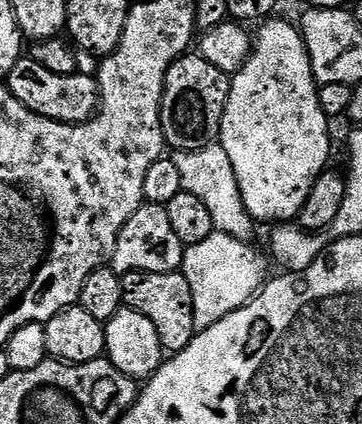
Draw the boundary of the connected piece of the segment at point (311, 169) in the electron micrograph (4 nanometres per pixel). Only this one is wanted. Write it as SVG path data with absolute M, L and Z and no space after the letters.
M267 20L261 26L263 29L259 31L258 37L256 33L256 36L253 38L250 57L242 64L242 69L239 73L233 74L230 82L228 103L226 104L224 119L222 120L222 135L220 138L222 149L228 151L228 160L232 162L232 171L236 171L236 183L240 187L240 195L244 199L246 213L252 215L255 222L258 223L262 223L262 221L270 221L269 223L293 222L297 218L299 211L304 207L304 203L308 203L308 195L312 191L316 179L322 173L327 172L329 165L326 164L330 161L330 125L332 125L332 121L331 118L324 115L324 111L320 107L320 99L318 98L319 84L314 80L308 47L304 43L297 24L289 25L286 21L274 20Z

